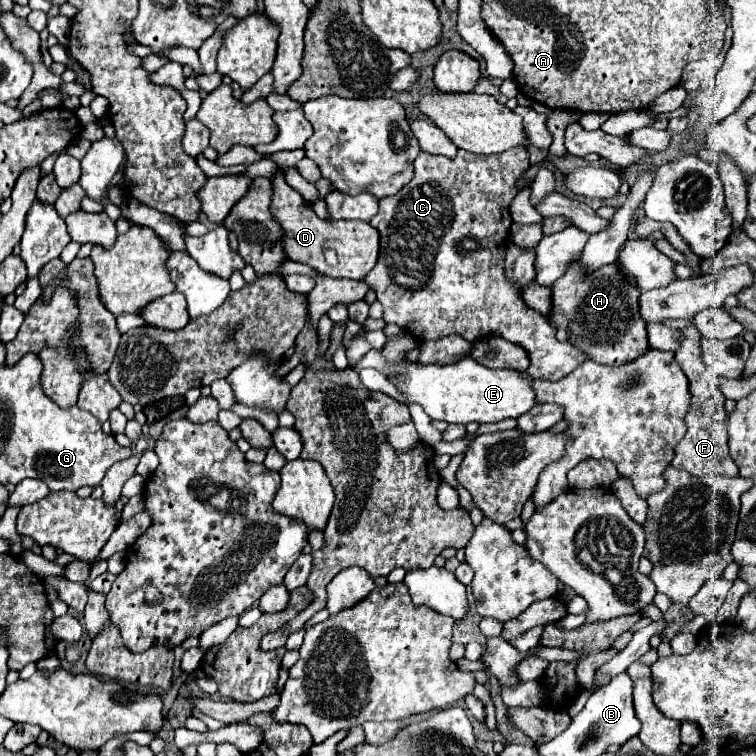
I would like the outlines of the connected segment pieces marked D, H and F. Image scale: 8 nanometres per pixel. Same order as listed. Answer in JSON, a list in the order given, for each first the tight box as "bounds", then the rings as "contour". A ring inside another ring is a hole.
[{"bounds":[271,171,379,279],"contour":[[[279,171],[273,179],[273,201],[271,213],[285,229],[285,253],[291,261],[305,263],[315,271],[329,277],[345,277],[345,279],[363,279],[377,263],[379,255],[379,231],[365,221],[325,221],[315,215],[311,207],[305,207],[305,199],[285,183],[283,173]],[[325,249],[333,249],[337,253],[337,265],[329,267],[325,263]]]},{"bounds":[549,261,651,365],"contour":[[[575,261],[553,285],[553,311],[549,319],[551,325],[567,329],[567,341],[581,349],[589,359],[603,365],[625,365],[651,349],[645,323],[639,317],[639,295],[639,287],[627,283],[627,277],[615,263],[601,267],[597,275],[585,277]]]},{"bounds":[671,327,737,477],"contour":[[[687,327],[683,329],[683,341],[679,351],[675,353],[677,363],[683,367],[687,379],[689,379],[689,393],[691,393],[691,407],[685,415],[685,425],[687,425],[687,433],[681,439],[681,443],[677,443],[675,447],[675,457],[671,461],[673,467],[677,469],[685,469],[691,475],[697,477],[705,477],[709,473],[723,473],[723,475],[737,475],[737,465],[729,455],[729,447],[727,447],[727,431],[725,431],[725,423],[727,423],[727,411],[725,411],[725,397],[719,389],[719,379],[717,375],[709,375],[705,361],[701,359],[701,347],[699,347],[699,339],[701,333],[697,331],[697,327]]]}]

